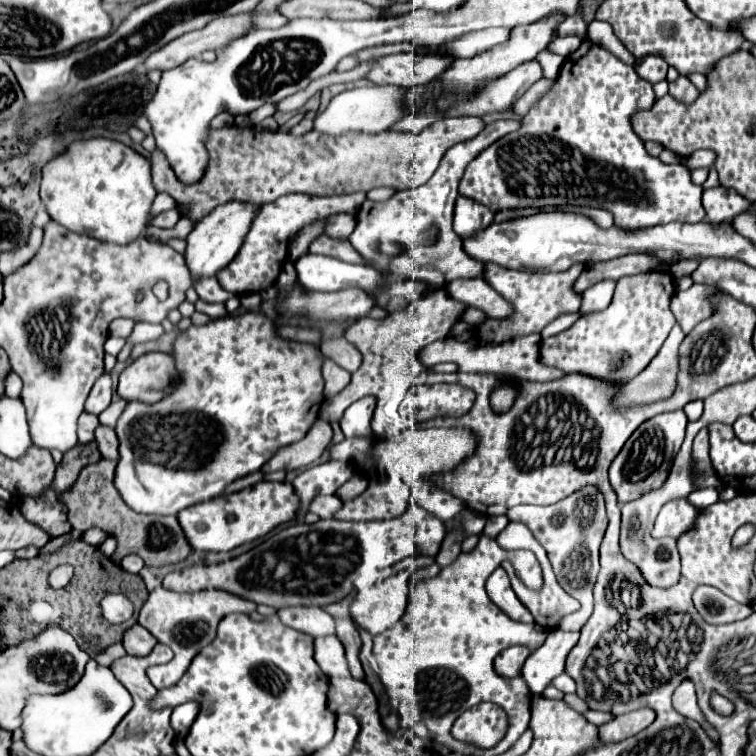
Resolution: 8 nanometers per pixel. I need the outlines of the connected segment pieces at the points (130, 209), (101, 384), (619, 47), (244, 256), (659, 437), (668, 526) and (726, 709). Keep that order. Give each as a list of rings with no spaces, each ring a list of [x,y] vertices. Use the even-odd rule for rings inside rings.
[[[93,137],[83,141],[73,141],[67,149],[45,163],[41,171],[41,199],[45,203],[47,213],[53,221],[75,233],[87,233],[101,241],[111,243],[131,243],[135,237],[143,235],[149,225],[149,211],[157,191],[151,183],[151,165],[149,161],[135,153],[131,147],[105,137]]]
[[[103,373],[103,375],[95,381],[93,389],[89,391],[89,397],[87,397],[87,401],[85,401],[85,411],[97,415],[97,413],[101,413],[103,409],[107,409],[109,403],[111,403],[111,393],[113,393],[111,387],[113,387],[111,375],[109,375],[109,373]]]
[[[593,21],[589,27],[587,27],[587,37],[597,41],[599,45],[603,45],[605,49],[609,49],[613,55],[617,55],[619,59],[623,59],[627,65],[635,65],[635,57],[623,47],[623,43],[611,33],[611,27],[603,21]]]
[[[291,193],[283,195],[273,203],[267,203],[261,207],[261,211],[253,219],[253,227],[245,237],[245,243],[241,245],[239,253],[235,259],[217,273],[219,285],[233,293],[233,295],[243,295],[247,291],[265,291],[271,285],[275,285],[283,261],[287,259],[287,245],[291,237],[305,227],[307,223],[313,223],[317,219],[335,215],[335,213],[351,213],[355,215],[365,201],[365,193],[351,193],[351,195],[339,195],[339,197],[315,197],[315,195],[305,195],[305,193]]]
[[[683,409],[677,411],[667,411],[661,415],[655,415],[651,421],[645,421],[639,425],[639,429],[629,437],[627,445],[623,445],[619,457],[615,457],[611,469],[609,469],[609,479],[611,485],[619,497],[619,503],[629,503],[633,499],[639,499],[641,495],[655,491],[663,487],[663,483],[669,477],[673,459],[677,451],[681,449],[683,437],[685,437],[685,425],[687,425],[687,415]]]
[[[673,499],[661,509],[661,533],[657,537],[681,537],[695,529],[697,509],[687,499]]]
[[[713,693],[713,697],[711,697],[711,705],[717,713],[725,713],[725,715],[733,713],[733,705],[725,697],[719,697],[717,693]]]

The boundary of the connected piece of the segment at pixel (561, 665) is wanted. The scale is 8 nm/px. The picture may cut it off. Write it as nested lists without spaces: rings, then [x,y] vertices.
[[[555,629],[547,635],[545,643],[527,657],[521,667],[521,677],[533,695],[541,695],[543,689],[565,671],[565,659],[577,641],[579,633]]]

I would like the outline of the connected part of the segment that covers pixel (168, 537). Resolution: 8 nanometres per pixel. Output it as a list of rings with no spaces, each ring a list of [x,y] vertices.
[[[101,459],[97,463],[91,463],[83,467],[75,485],[67,489],[63,495],[59,495],[59,501],[67,507],[67,517],[71,527],[79,533],[91,527],[99,527],[107,535],[115,537],[117,549],[111,555],[111,561],[115,565],[119,565],[121,559],[129,553],[137,553],[149,567],[161,567],[161,565],[183,561],[191,553],[191,545],[187,543],[177,517],[141,515],[127,509],[127,505],[123,505],[119,493],[113,487],[113,471],[115,471],[113,461]]]

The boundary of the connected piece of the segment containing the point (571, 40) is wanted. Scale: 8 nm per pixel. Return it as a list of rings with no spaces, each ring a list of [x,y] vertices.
[[[565,37],[565,39],[553,39],[551,45],[549,45],[549,51],[555,53],[555,55],[571,55],[575,49],[579,49],[581,45],[581,39],[579,37]]]

